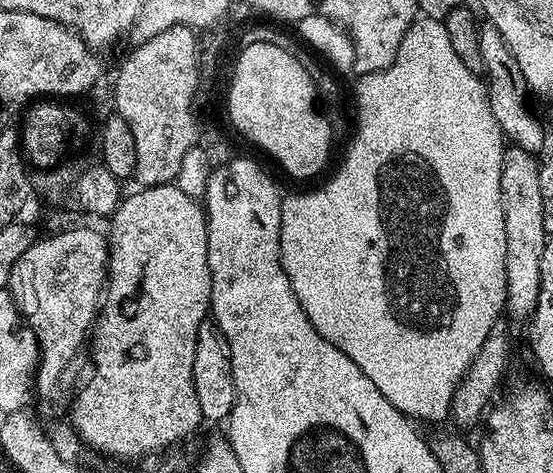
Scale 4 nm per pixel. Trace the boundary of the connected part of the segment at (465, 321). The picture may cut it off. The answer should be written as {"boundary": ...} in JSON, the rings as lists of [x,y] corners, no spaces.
{"boundary":[[[417,18],[413,20],[411,26],[408,27],[406,34],[402,38],[402,46],[398,46],[398,54],[394,58],[394,62],[390,62],[390,66],[386,66],[381,72],[365,72],[359,79],[360,81],[356,84],[356,137],[353,138],[352,145],[349,146],[348,153],[344,156],[344,165],[342,165],[321,188],[316,188],[313,192],[300,192],[297,196],[285,195],[280,201],[280,209],[282,210],[280,262],[283,264],[286,274],[290,278],[290,286],[294,290],[294,294],[298,298],[302,310],[306,310],[306,314],[310,318],[314,330],[318,330],[318,334],[322,334],[322,338],[326,338],[326,342],[338,346],[338,350],[342,350],[342,354],[346,354],[346,358],[350,358],[354,362],[354,366],[358,366],[358,370],[362,370],[362,374],[366,374],[366,378],[370,378],[370,382],[374,382],[374,386],[378,386],[378,390],[382,390],[384,397],[389,400],[398,411],[404,413],[405,416],[416,422],[419,422],[419,420],[444,419],[447,421],[452,411],[454,390],[459,386],[460,380],[468,372],[468,367],[474,362],[478,350],[482,350],[482,342],[486,342],[490,330],[494,330],[494,326],[501,323],[508,302],[508,295],[506,294],[506,286],[508,285],[506,282],[506,222],[504,221],[502,190],[500,189],[502,162],[504,161],[504,149],[506,147],[504,131],[498,126],[498,122],[490,110],[488,90],[485,81],[481,79],[477,73],[471,72],[466,66],[466,62],[462,62],[462,58],[458,58],[458,54],[454,50],[454,45],[450,42],[450,34],[446,34],[446,26],[439,20],[430,20],[427,18]]]}

